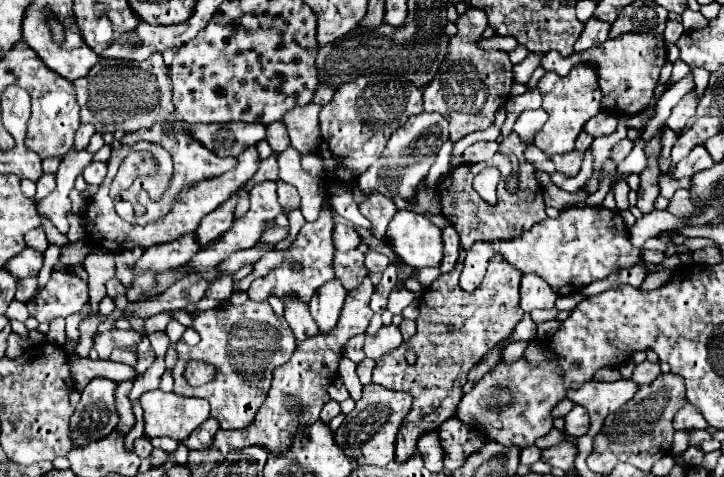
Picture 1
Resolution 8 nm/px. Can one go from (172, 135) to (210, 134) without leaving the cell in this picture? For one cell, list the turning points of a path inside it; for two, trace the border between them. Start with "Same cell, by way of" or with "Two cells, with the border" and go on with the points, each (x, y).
Two cells, with the border (182, 125), (196, 141), (199, 141), (206, 149), (215, 153), (218, 157), (232, 156), (237, 158)

